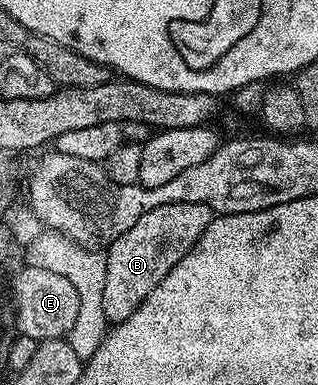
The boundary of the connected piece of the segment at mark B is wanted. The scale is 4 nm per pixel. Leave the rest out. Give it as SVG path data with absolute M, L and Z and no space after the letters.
M178 203L154 207L154 211L146 211L146 215L142 215L142 219L138 219L138 223L134 223L134 227L126 231L126 235L114 239L111 245L107 246L106 287L102 295L102 311L106 311L109 322L125 321L130 319L130 315L134 315L134 311L138 311L146 295L150 295L150 291L154 291L154 287L158 287L158 283L166 279L168 272L195 247L198 239L206 231L206 227L210 227L213 216L213 211L208 205Z

